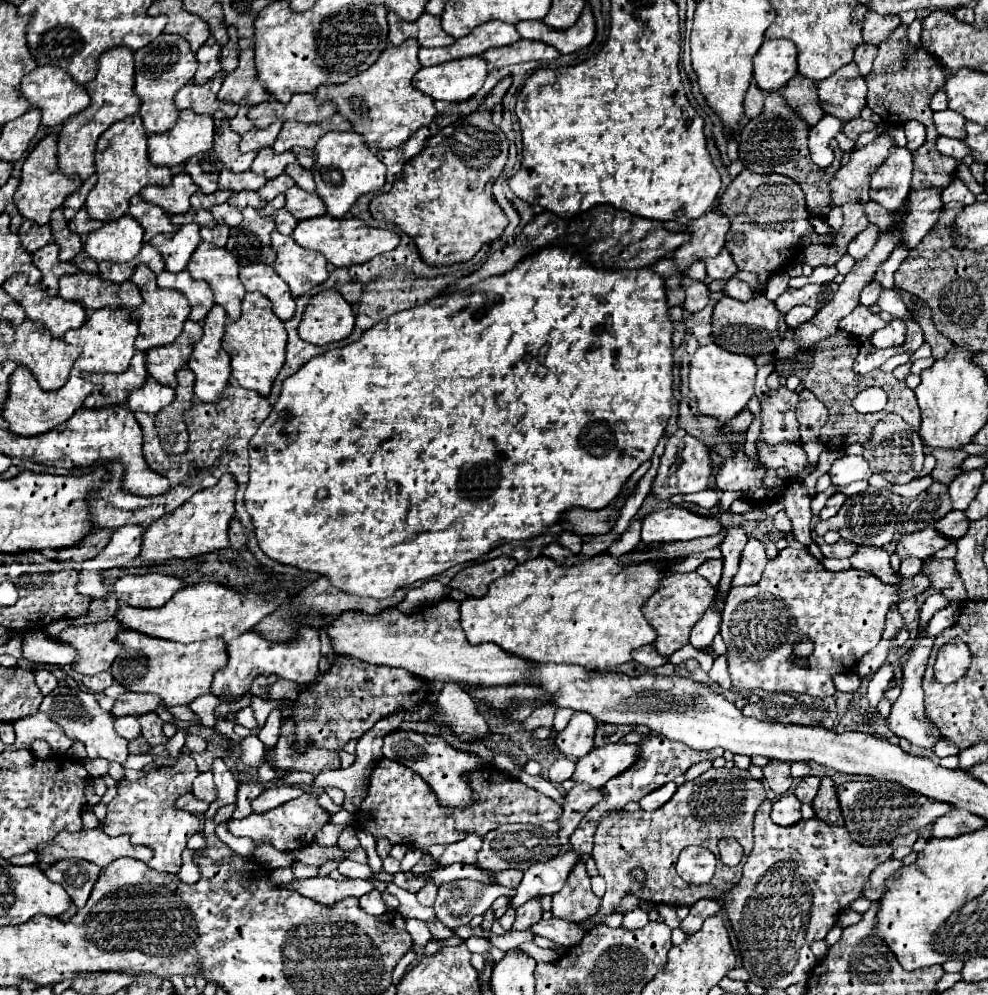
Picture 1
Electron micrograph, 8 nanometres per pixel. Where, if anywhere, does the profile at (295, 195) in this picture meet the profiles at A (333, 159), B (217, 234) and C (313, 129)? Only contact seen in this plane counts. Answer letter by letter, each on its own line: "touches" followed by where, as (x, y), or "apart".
A: touches (322, 200)
B: apart
C: apart

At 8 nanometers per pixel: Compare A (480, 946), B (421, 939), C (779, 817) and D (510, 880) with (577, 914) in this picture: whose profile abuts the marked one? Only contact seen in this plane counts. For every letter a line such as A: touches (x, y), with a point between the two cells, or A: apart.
A: apart
B: apart
C: apart
D: apart

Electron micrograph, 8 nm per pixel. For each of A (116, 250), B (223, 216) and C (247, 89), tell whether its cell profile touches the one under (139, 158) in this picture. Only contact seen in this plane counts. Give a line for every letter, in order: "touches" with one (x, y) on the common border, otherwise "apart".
A: touches (116, 219)
B: apart
C: apart

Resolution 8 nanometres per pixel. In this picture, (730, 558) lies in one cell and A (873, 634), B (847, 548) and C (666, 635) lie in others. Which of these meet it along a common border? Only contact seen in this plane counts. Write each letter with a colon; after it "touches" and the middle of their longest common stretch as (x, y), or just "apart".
A: touches (725, 598)
B: apart
C: touches (715, 596)

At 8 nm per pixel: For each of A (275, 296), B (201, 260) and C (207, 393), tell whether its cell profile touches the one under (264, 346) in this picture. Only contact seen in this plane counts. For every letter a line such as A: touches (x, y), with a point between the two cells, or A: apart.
A: touches (270, 302)
B: touches (241, 309)
C: touches (226, 351)

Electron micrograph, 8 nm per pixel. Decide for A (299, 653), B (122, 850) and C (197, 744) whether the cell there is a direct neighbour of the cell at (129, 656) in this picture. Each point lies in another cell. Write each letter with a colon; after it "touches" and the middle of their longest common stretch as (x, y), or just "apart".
A: touches (219, 668)
B: apart
C: apart

